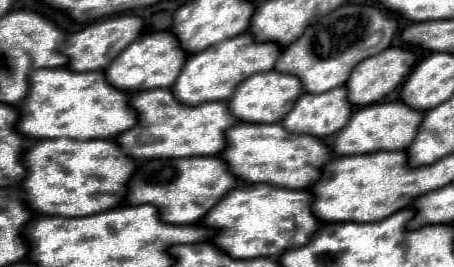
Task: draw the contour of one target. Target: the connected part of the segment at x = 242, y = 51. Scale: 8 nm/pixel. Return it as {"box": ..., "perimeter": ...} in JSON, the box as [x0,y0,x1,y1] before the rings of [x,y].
{"box":[173,32,283,106],"perimeter":[[[251,32],[223,40],[221,44],[209,46],[205,52],[197,52],[187,58],[177,82],[173,84],[173,94],[177,96],[177,100],[189,106],[211,100],[229,100],[229,96],[233,96],[233,88],[237,88],[237,84],[241,84],[245,76],[253,76],[253,72],[273,70],[281,52],[283,52],[281,44],[257,42],[253,40]]]}

